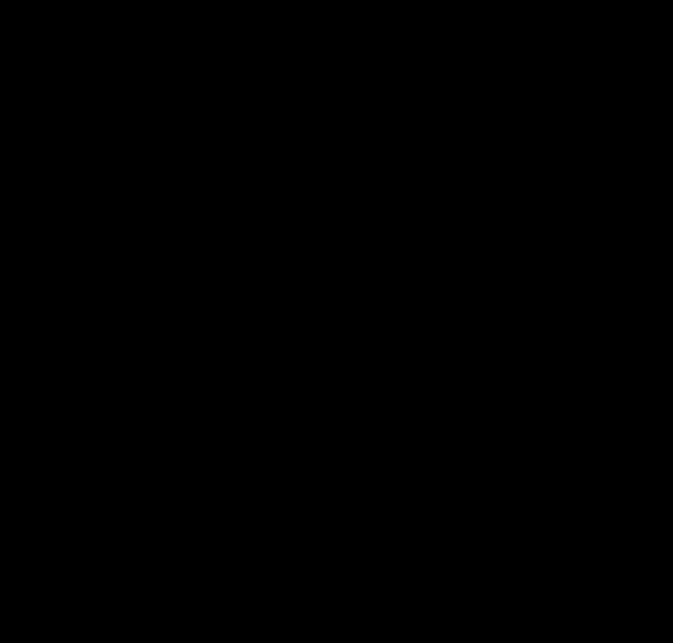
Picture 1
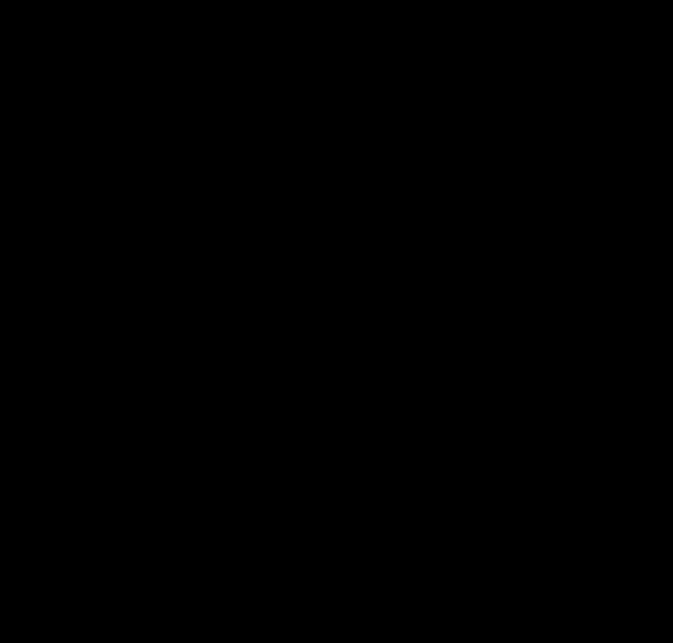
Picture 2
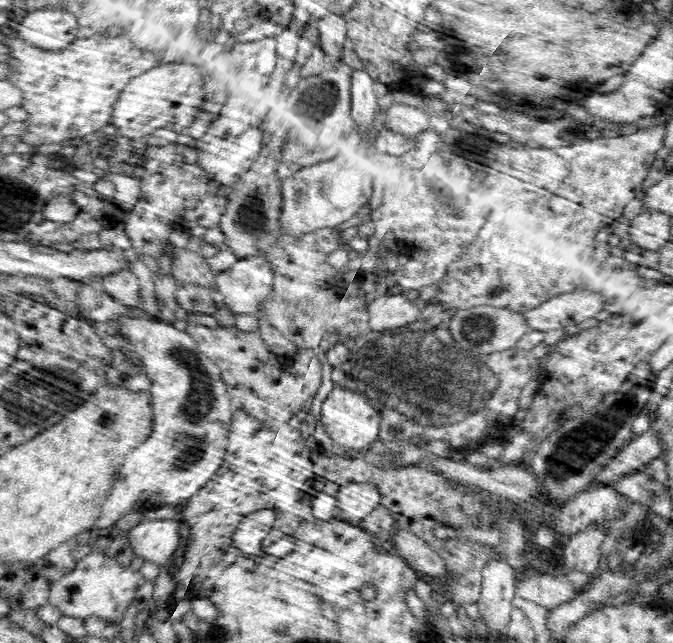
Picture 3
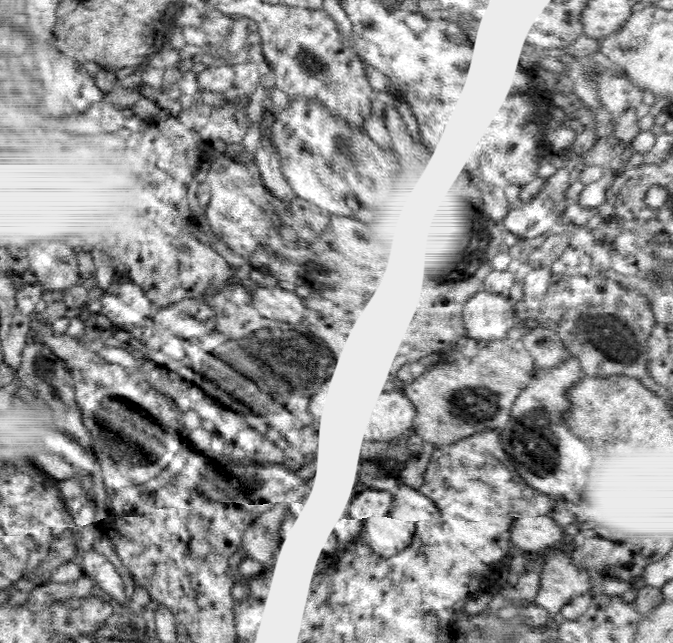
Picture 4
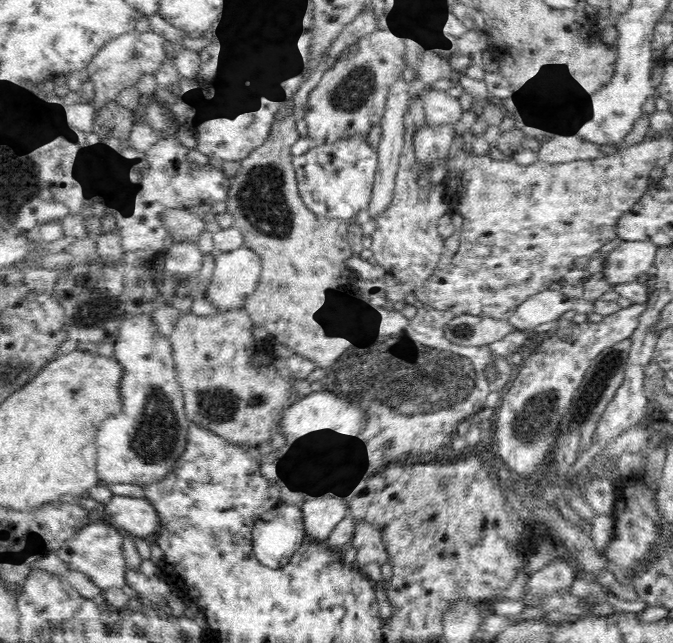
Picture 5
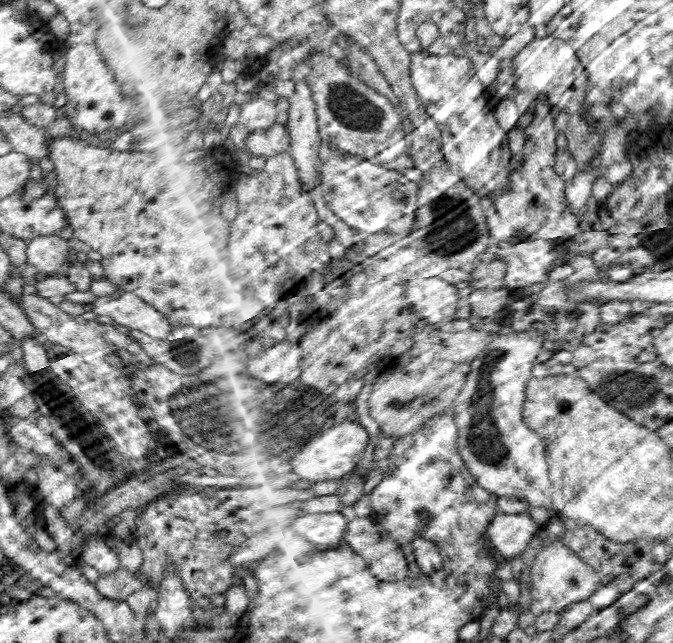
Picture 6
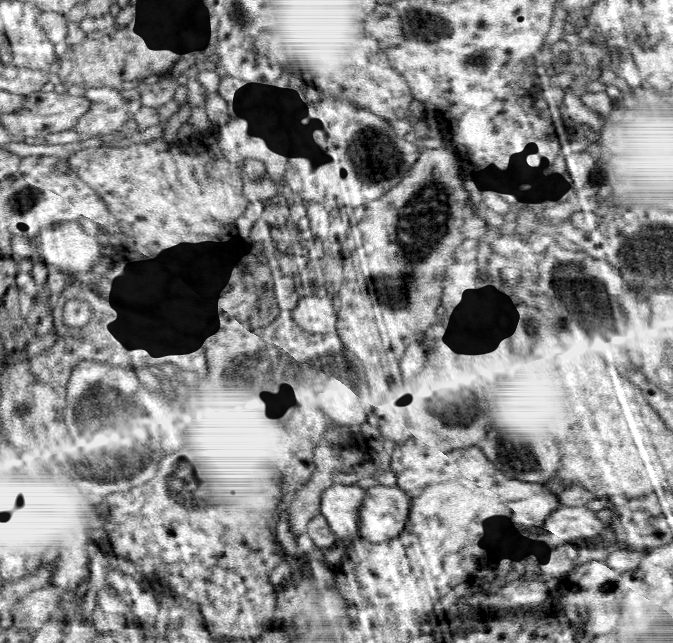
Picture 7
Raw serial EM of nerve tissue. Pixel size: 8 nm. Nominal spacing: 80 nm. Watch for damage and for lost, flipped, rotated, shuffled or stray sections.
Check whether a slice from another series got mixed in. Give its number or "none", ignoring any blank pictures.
none

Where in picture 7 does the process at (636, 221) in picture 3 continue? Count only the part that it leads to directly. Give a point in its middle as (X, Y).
(61, 244)

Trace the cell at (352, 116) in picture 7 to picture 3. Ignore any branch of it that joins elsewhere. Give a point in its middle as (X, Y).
(319, 199)

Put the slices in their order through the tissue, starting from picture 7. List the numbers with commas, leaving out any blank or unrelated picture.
7, 4, 5, 6, 3

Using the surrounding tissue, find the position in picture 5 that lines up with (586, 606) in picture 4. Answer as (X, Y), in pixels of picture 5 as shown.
(68, 579)

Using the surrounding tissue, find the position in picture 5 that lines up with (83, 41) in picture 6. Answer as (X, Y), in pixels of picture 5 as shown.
(635, 56)

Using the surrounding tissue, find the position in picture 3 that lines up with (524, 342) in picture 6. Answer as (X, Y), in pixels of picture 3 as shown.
(155, 338)

